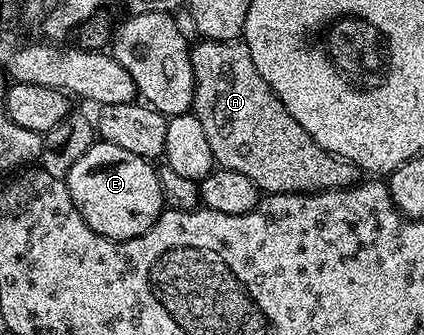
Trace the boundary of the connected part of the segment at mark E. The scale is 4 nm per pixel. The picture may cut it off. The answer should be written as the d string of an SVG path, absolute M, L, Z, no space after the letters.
M96 142L92 148L85 150L85 154L81 154L81 158L73 166L73 170L69 170L65 179L69 194L83 221L97 234L110 240L128 240L145 234L145 230L149 230L165 211L156 165L137 154L129 154L129 150L121 150L121 146Z

